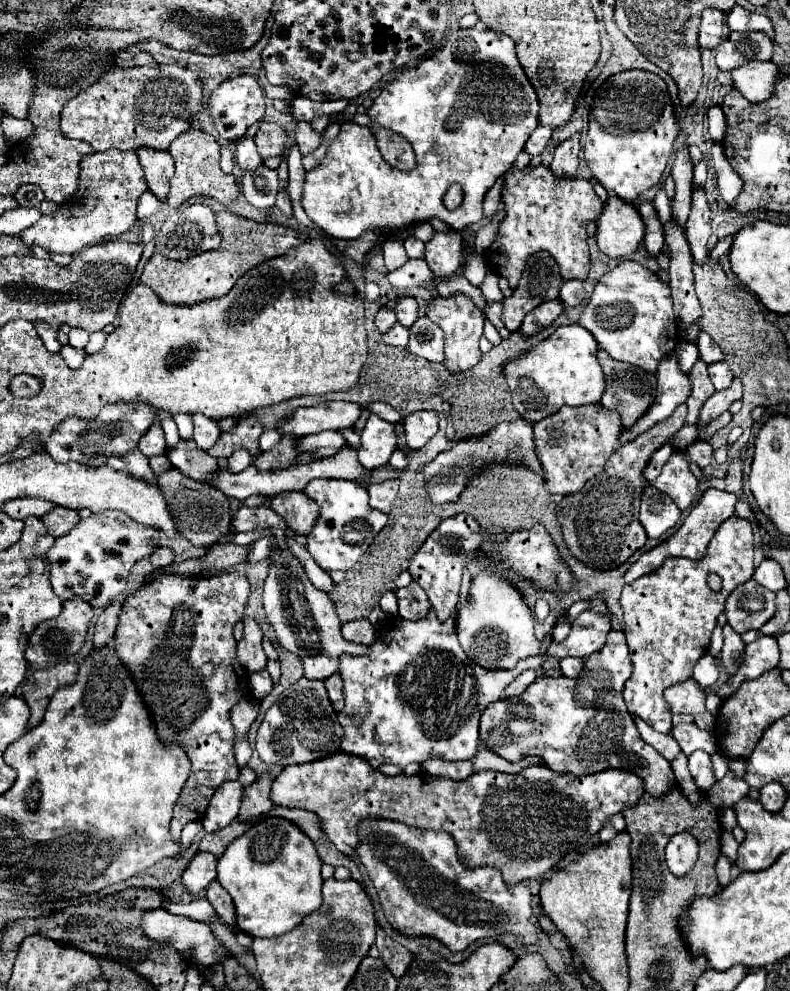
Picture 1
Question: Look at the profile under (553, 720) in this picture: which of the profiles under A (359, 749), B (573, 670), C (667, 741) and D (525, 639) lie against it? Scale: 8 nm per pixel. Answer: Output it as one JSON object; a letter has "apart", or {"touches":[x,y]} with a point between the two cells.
{"A":{"touches":[480,717]},"B":{"touches":[578,673]},"C":{"touches":[648,743]},"D":"apart"}

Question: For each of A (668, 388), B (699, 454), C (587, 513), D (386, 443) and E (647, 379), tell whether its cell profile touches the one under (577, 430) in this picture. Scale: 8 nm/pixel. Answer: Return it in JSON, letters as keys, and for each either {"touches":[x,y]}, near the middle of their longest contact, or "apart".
{"A":{"touches":[618,435]},"B":"apart","C":{"touches":[594,475]},"D":"apart","E":{"touches":[612,410]}}

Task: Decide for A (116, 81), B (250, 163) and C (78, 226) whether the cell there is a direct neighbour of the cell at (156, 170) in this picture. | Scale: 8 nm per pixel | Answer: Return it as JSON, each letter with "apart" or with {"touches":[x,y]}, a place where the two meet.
{"A":{"touches":[151,147]},"B":"apart","C":{"touches":[142,170]}}

